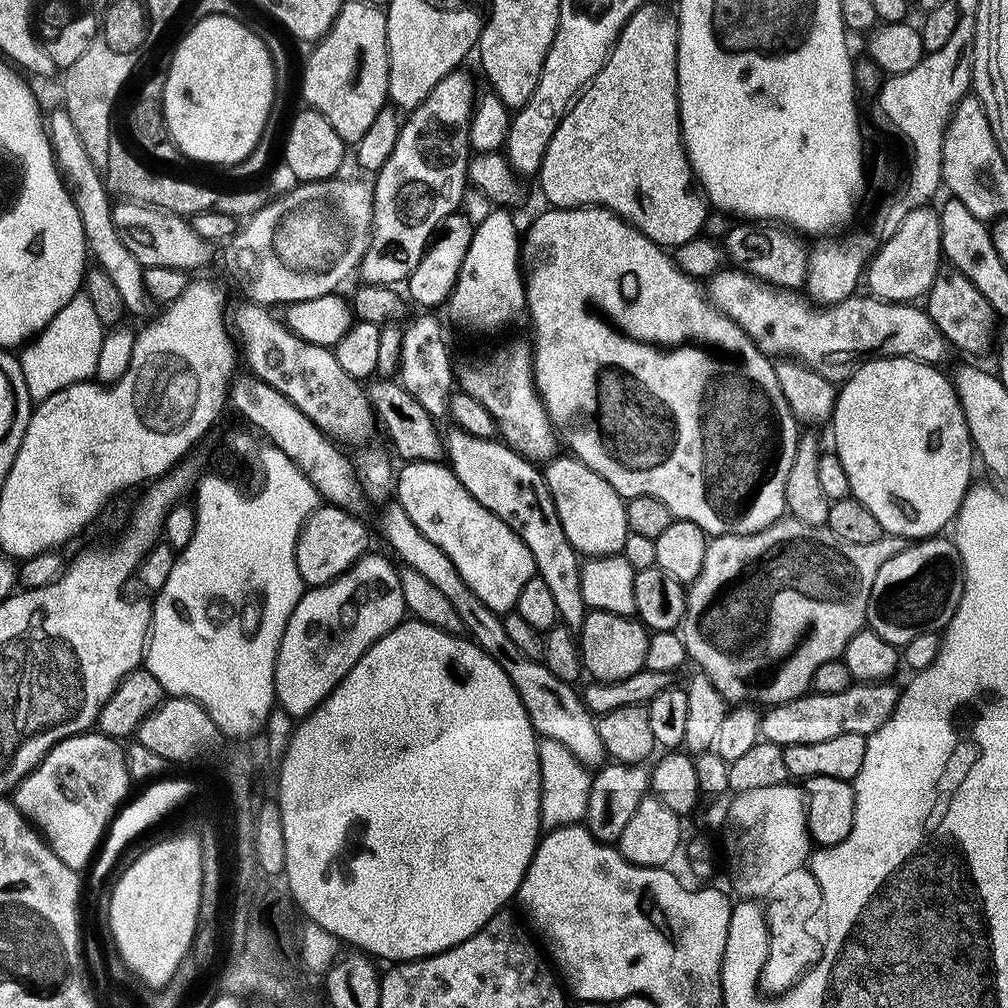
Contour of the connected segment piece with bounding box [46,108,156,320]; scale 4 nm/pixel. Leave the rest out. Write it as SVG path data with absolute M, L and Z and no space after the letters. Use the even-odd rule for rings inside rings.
M57 108L51 116L49 114L46 122L47 133L52 144L52 152L55 154L57 168L63 178L64 187L70 193L75 208L82 218L84 238L87 251L96 256L95 263L108 273L109 277L116 282L114 294L120 298L123 306L134 316L141 314L142 319L151 319L156 304L152 300L151 291L143 280L143 265L139 264L139 257L132 251L126 249L125 244L118 238L117 230L114 229L112 218L112 200L105 181L82 146L77 131L74 130L73 122L62 108Z

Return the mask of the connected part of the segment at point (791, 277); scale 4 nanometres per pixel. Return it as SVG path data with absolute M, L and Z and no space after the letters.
M762 222L739 224L731 226L722 239L725 257L735 269L758 277L761 283L775 288L785 288L788 291L801 289L805 285L809 249L799 235L776 224Z

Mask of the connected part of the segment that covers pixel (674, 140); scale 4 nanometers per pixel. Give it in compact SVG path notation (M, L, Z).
M646 2L635 11L622 26L602 70L598 70L596 77L558 122L558 130L554 130L550 146L546 146L538 173L540 188L552 208L609 208L635 225L656 245L668 250L697 239L708 217L708 204L694 185L691 164L680 133L678 36L677 17L660 5Z

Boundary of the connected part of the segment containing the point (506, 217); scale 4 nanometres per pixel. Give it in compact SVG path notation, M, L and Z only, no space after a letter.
M508 210L492 211L496 212L473 227L466 262L462 262L462 270L446 305L449 318L472 332L492 332L495 328L504 328L526 308L520 258L521 237L518 232L516 236L516 224Z

